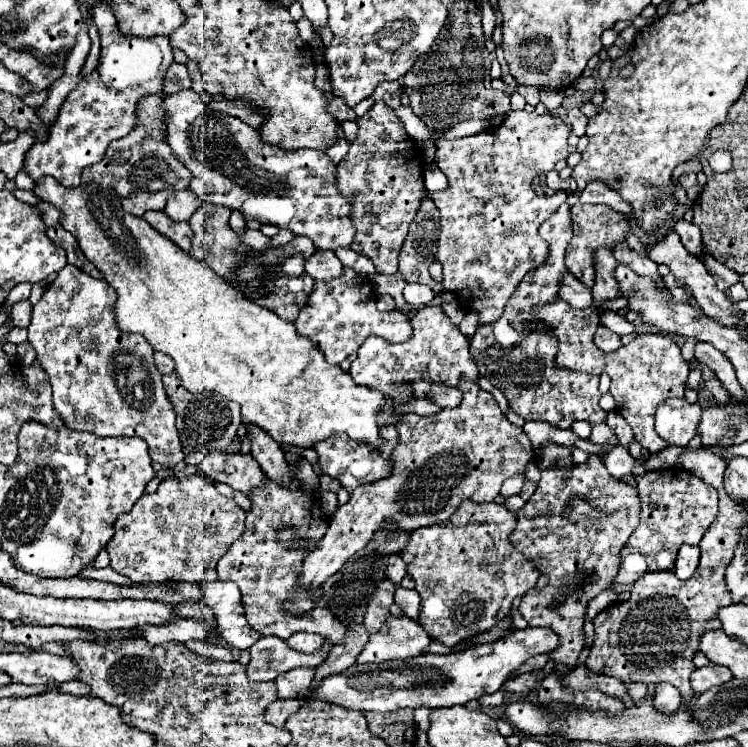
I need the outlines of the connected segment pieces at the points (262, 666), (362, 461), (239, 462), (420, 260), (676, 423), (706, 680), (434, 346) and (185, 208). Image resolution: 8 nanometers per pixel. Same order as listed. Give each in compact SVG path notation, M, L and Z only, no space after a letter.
M260 637L250 647L250 663L246 667L250 681L274 681L280 673L296 667L318 667L332 649L332 641L324 639L324 649L320 653L298 653L290 649L278 637Z
M328 437L328 441L318 441L314 451L318 453L322 473L338 479L348 493L352 493L358 485L384 479L392 473L392 459L384 459L374 449L368 449L368 445L356 445L354 441L348 441L348 437Z
M208 453L200 465L200 471L208 479L226 483L248 497L252 489L264 487L264 481L268 481L260 465L256 465L256 459L242 453Z
M426 195L400 251L398 271L402 273L406 283L430 285L432 279L430 279L428 267L434 263L436 241L438 241L438 221L440 221L440 213L434 201L430 199L430 195Z
M686 397L662 401L656 409L656 433L676 447L688 447L696 435L696 425L700 421L700 403L690 403Z
M708 663L708 665L704 665L692 673L690 685L692 685L694 693L700 695L706 689L710 689L714 685L722 685L730 679L732 679L732 673L728 669L724 669L722 665L716 665L716 663Z
M428 305L418 309L412 317L412 337L406 343L392 345L382 341L382 337L368 337L358 357L352 361L350 375L356 384L366 384L369 388L384 393L384 409L378 413L378 425L398 425L402 415L394 413L394 407L400 403L408 403L412 399L426 399L430 393L430 385L448 385L458 387L462 379L478 381L480 373L474 357L470 355L468 339L460 333L456 325L448 319L440 305Z
M184 189L184 191L174 193L168 199L164 213L170 219L174 219L174 221L190 221L190 217L196 213L196 209L200 207L200 203L202 201L190 189Z

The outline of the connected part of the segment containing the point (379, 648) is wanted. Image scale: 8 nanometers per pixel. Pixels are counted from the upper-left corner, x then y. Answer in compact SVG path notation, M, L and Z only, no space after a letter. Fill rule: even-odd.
M388 615L388 621L374 633L358 655L358 663L382 663L390 659L408 659L424 653L432 639L424 633L422 625L408 617Z

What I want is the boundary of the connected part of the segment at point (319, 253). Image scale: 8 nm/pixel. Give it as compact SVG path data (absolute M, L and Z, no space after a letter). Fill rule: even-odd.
M317 250L316 253L306 261L306 273L314 281L330 281L334 277L342 275L342 263L334 251Z

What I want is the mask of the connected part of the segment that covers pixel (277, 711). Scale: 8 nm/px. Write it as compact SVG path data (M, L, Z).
M278 699L272 705L268 705L268 709L266 709L266 723L274 725L274 727L284 727L288 717L292 713L296 713L300 707L302 705L300 705L298 699Z

